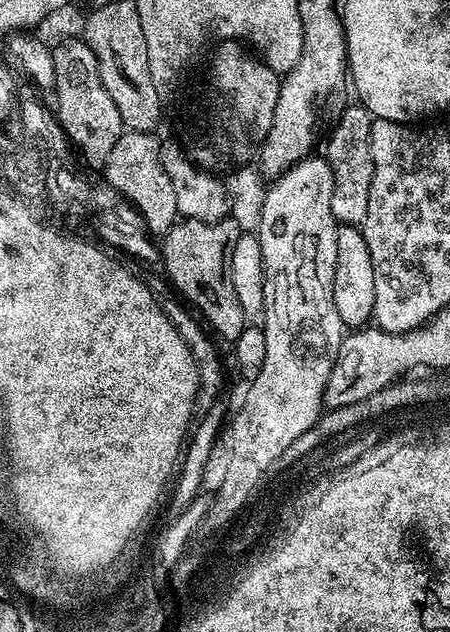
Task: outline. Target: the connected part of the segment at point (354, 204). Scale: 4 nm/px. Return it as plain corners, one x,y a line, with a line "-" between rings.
351,102
332,127
335,129
331,132
331,141
327,144
325,158
333,170
333,214
340,225
362,226
365,222
365,214
369,214
369,186
373,186
373,154
369,150
372,119
371,111
358,102

